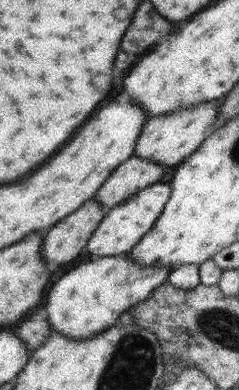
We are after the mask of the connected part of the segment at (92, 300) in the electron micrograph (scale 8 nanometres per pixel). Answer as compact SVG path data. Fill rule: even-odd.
M129 252L118 256L99 257L95 262L80 264L78 268L70 270L68 274L64 274L64 276L52 286L52 290L48 292L48 298L46 298L47 319L25 319L20 326L18 326L18 324L16 325L16 333L19 338L25 341L30 354L37 348L40 348L40 346L48 340L52 330L68 338L90 338L95 334L100 334L117 324L123 312L128 311L132 306L140 302L146 301L157 286L166 282L168 273L171 270L172 268L169 268L169 266L145 266L145 264L137 264L137 262L129 256Z

